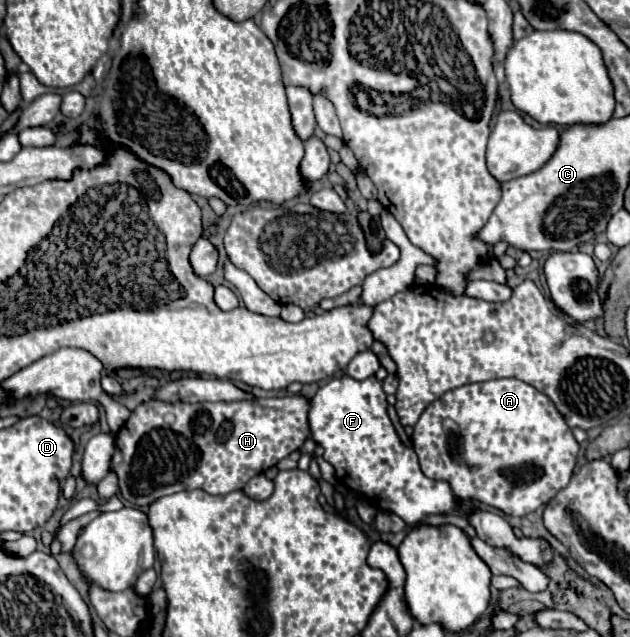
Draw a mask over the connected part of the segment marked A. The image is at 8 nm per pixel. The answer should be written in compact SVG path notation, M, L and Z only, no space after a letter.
M516 378L446 392L424 410L412 442L428 478L446 480L462 500L482 502L512 516L534 512L568 486L580 450L550 398Z

